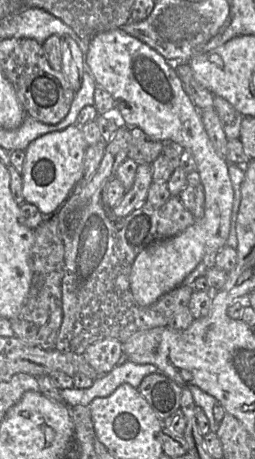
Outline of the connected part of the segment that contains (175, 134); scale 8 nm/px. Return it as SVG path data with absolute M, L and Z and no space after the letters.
M121 28L102 32L89 41L85 64L97 86L104 88L116 101L126 124L140 128L146 135L156 141L175 141L190 151L197 164L196 171L200 175L204 189L204 215L182 233L151 243L135 258L130 273L130 290L138 305L146 307L154 304L162 295L181 285L184 279L203 261L206 255L219 252L227 245L230 231L234 191L228 172L228 161L215 151L203 125L200 110L196 108L174 69L163 56L139 39L127 34Z

